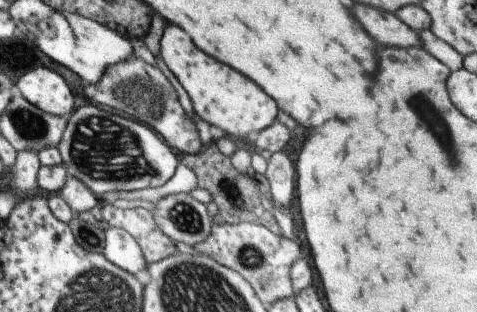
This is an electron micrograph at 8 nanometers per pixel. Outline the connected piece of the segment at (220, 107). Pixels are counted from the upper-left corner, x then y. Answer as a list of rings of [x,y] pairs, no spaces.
[[[175,25],[165,27],[159,53],[165,65],[189,94],[196,115],[223,130],[227,136],[237,140],[246,139],[252,131],[261,132],[277,120],[279,109],[275,101],[271,101],[255,83],[251,83],[235,69],[199,51],[183,29]]]

